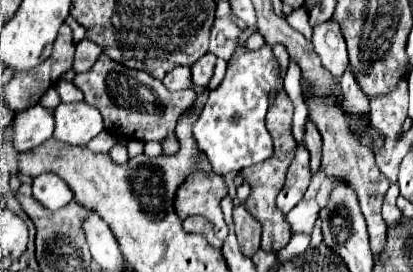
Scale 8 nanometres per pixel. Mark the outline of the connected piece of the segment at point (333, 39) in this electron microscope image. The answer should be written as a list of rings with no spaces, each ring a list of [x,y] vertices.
[[[327,19],[313,27],[313,47],[319,53],[323,65],[335,75],[341,77],[347,67],[347,45],[337,21]]]

